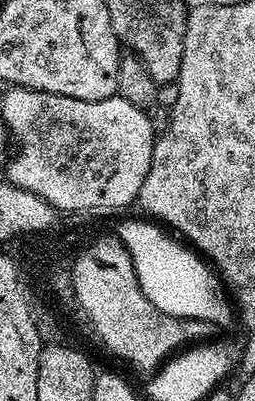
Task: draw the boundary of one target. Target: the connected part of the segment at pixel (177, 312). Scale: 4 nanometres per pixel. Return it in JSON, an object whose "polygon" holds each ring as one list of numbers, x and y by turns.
{"polygon":[[127,219,118,225,115,235,130,253,138,284,149,301,157,309,179,319,205,320,219,329,233,323,235,311,230,296,212,268,192,248,180,240,175,241,164,228,145,221]]}

